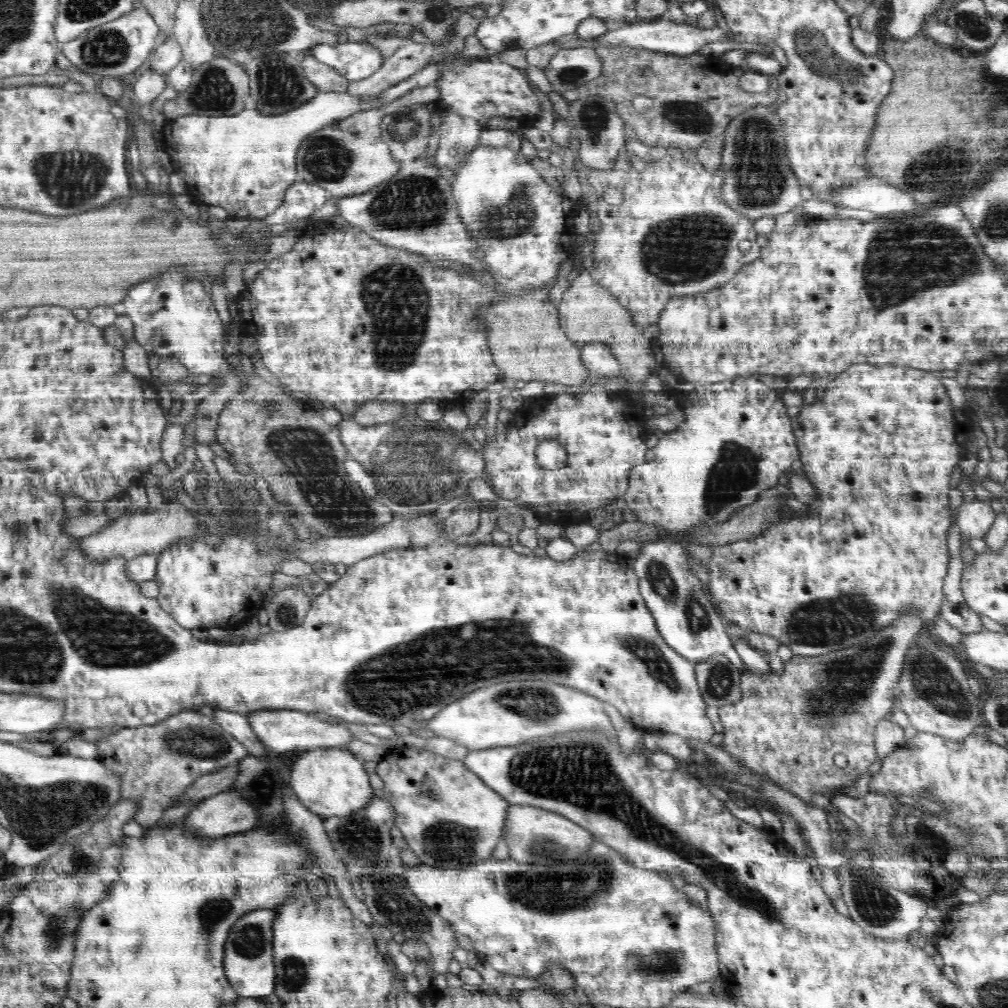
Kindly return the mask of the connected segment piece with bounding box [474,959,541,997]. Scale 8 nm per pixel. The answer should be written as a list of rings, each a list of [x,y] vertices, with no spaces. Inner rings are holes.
[[[477,959],[474,965],[474,969],[482,975],[483,982],[493,986],[496,993],[502,997],[516,996],[521,990],[541,985],[537,978],[524,978],[498,972],[486,960]]]

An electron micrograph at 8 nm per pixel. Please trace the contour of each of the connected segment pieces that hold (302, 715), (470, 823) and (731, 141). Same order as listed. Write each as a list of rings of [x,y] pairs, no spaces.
[[[281,710],[281,711],[258,711],[248,715],[248,722],[257,734],[258,740],[263,742],[263,745],[268,750],[274,752],[288,752],[294,748],[324,748],[324,746],[346,746],[352,739],[352,733],[343,725],[334,725],[330,721],[321,721],[313,713],[302,712],[295,710]]]
[[[394,747],[391,751],[386,753],[386,756],[377,763],[376,773],[383,780],[383,791],[385,793],[384,798],[390,802],[395,812],[395,826],[397,826],[403,836],[404,840],[408,843],[409,849],[421,860],[422,865],[431,866],[439,869],[454,869],[454,868],[466,868],[472,864],[480,862],[480,860],[486,860],[486,858],[493,857],[494,849],[496,845],[502,840],[504,824],[506,820],[506,810],[508,810],[508,803],[498,792],[492,790],[481,778],[478,778],[471,770],[468,770],[462,760],[449,760],[441,754],[434,754],[428,752],[425,747]]]
[[[756,106],[736,116],[723,134],[722,200],[750,220],[791,215],[791,210],[804,201],[801,192],[803,186],[793,174],[790,161],[786,158],[786,137],[782,126],[773,108]]]

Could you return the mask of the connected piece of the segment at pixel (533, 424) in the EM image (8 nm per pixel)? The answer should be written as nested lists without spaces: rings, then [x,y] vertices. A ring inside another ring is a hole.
[[[599,383],[583,390],[572,389],[564,394],[548,396],[548,400],[543,394],[537,398],[538,410],[523,426],[510,423],[506,432],[486,438],[481,449],[485,462],[482,477],[496,496],[533,508],[542,523],[562,528],[582,523],[590,510],[602,508],[610,502],[621,503],[629,485],[631,468],[646,462],[648,446],[646,436],[642,436],[644,423],[630,419],[631,407],[631,401],[612,398],[612,392]],[[542,440],[557,440],[566,449],[568,460],[564,468],[556,471],[541,468],[535,448]]]

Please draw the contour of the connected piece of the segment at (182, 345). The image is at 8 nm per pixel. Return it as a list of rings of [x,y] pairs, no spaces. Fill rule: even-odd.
[[[170,268],[164,276],[158,276],[154,280],[134,286],[130,292],[126,292],[126,298],[122,300],[119,308],[120,312],[124,312],[132,320],[135,330],[134,340],[144,347],[147,353],[156,354],[160,358],[176,357],[180,364],[194,376],[219,374],[221,378],[226,378],[232,370],[232,366],[228,364],[228,357],[223,351],[226,326],[215,309],[211,295],[204,291],[202,283],[199,280],[198,282],[184,280],[187,276],[180,276],[180,274],[185,274],[183,268]]]

